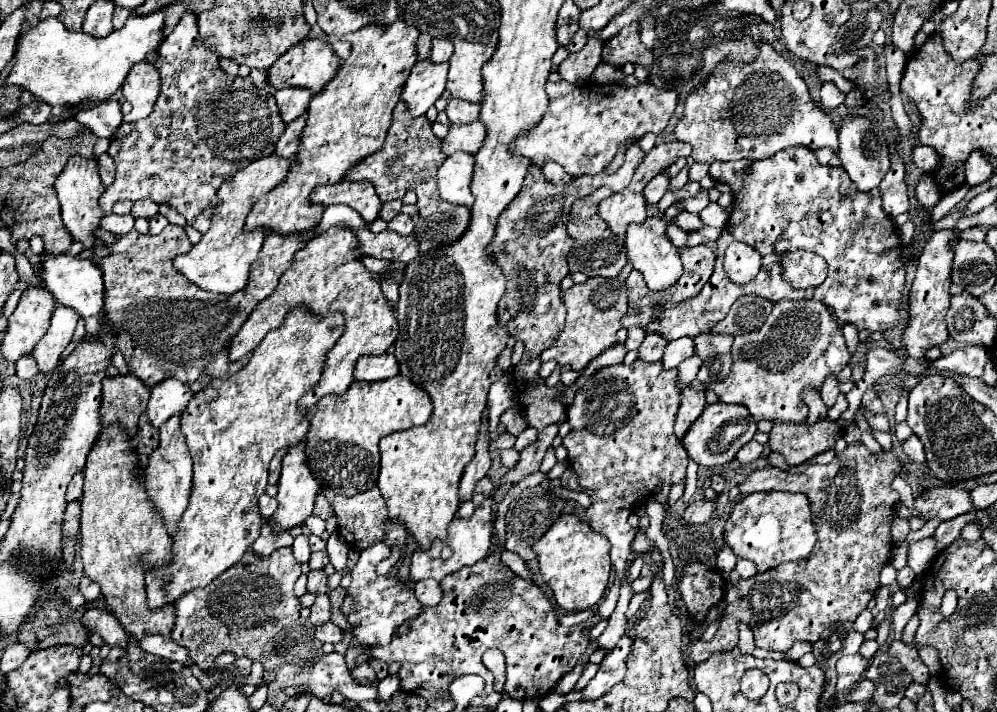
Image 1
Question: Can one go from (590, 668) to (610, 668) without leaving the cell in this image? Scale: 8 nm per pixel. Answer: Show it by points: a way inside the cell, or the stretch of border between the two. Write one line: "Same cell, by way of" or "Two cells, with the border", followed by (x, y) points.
Two cells, with the border (581, 691), (588, 685), (588, 682), (590, 682), (590, 680), (592, 680), (592, 678), (596, 676), (598, 670), (600, 669), (600, 665)

